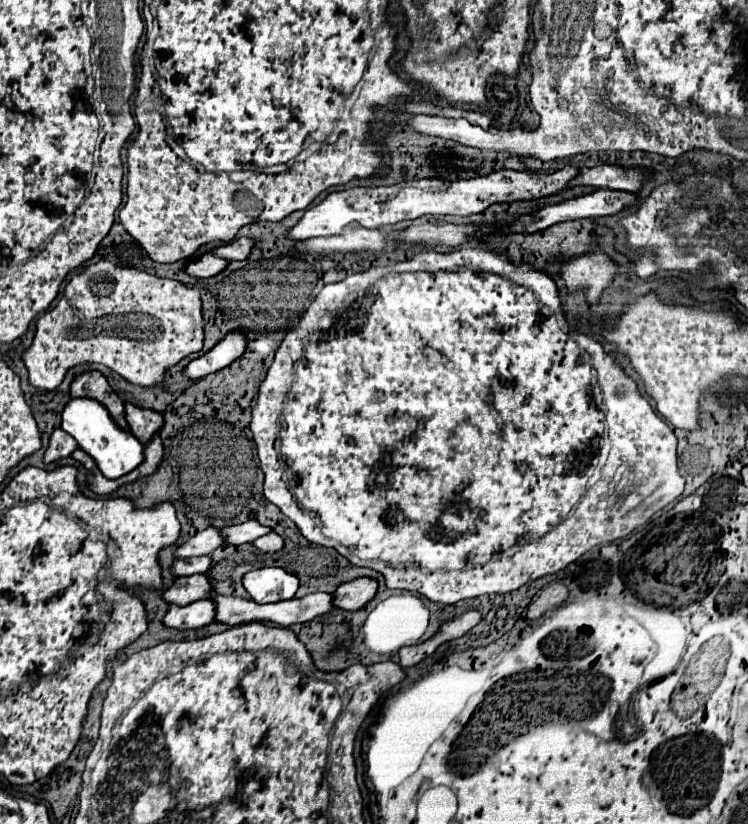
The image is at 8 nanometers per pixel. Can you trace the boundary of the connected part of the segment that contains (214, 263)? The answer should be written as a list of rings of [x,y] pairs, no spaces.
[[[208,252],[208,254],[202,254],[200,258],[188,262],[186,264],[186,274],[196,276],[196,278],[210,278],[210,276],[218,274],[220,270],[224,270],[226,264],[228,264],[226,260],[222,260],[222,258]]]

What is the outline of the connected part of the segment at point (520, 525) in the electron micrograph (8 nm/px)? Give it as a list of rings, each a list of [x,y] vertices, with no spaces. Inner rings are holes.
[[[472,246],[454,248],[452,252],[446,254],[440,254],[436,250],[420,250],[406,262],[398,262],[386,268],[370,268],[360,274],[348,276],[342,282],[328,284],[310,304],[298,326],[286,334],[284,342],[276,350],[276,358],[270,370],[266,372],[264,382],[260,384],[258,402],[252,408],[250,428],[254,434],[260,468],[266,476],[264,496],[272,504],[276,504],[300,528],[302,536],[306,536],[314,544],[336,548],[342,556],[346,556],[358,567],[368,567],[382,572],[388,588],[418,592],[428,600],[442,604],[456,604],[458,600],[476,598],[482,594],[512,592],[530,580],[554,574],[598,545],[603,546],[625,539],[634,528],[646,524],[658,510],[668,506],[670,500],[672,502],[678,500],[684,492],[684,478],[678,472],[678,460],[676,460],[676,434],[668,428],[668,424],[664,424],[660,414],[652,410],[648,400],[638,392],[636,382],[630,376],[626,376],[618,364],[614,364],[614,360],[604,352],[598,340],[584,336],[578,330],[570,330],[570,324],[566,322],[564,312],[560,308],[556,284],[546,276],[546,272],[532,270],[530,266],[512,266],[504,254],[494,254],[490,250],[472,248]],[[276,438],[278,438],[278,450],[282,454],[282,464],[278,462],[278,452],[274,446]],[[284,470],[286,470],[286,482],[294,496],[290,494],[282,478]],[[624,512],[628,514],[628,522],[620,524],[620,514]]]

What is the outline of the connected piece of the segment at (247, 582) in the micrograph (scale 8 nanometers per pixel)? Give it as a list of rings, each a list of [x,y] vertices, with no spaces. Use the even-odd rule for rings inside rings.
[[[260,568],[244,576],[244,588],[258,604],[294,598],[298,584],[298,578],[284,568]]]

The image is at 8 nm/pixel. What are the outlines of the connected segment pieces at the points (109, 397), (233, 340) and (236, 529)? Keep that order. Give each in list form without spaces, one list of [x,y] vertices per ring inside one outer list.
[[[84,372],[74,378],[70,386],[70,396],[72,398],[94,398],[102,406],[108,408],[110,416],[118,422],[120,428],[128,430],[126,420],[124,420],[124,402],[118,398],[118,394],[110,388],[108,380],[100,372]]]
[[[234,332],[228,334],[222,342],[218,342],[208,354],[194,358],[186,368],[184,368],[184,376],[190,380],[198,380],[210,372],[218,372],[224,366],[232,364],[236,358],[240,358],[244,354],[244,346],[246,340],[242,334]]]
[[[248,520],[244,524],[236,524],[236,526],[226,526],[224,528],[226,534],[230,534],[230,544],[246,544],[246,542],[254,542],[264,534],[270,534],[272,528],[262,526],[258,520]]]

